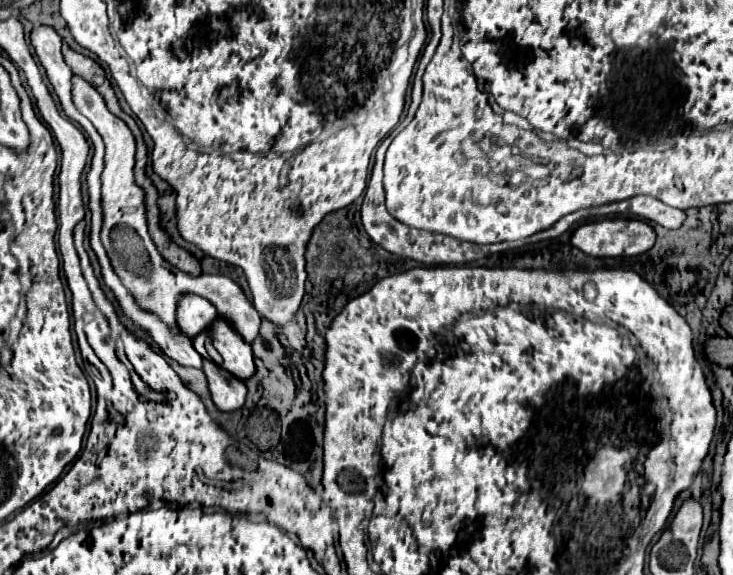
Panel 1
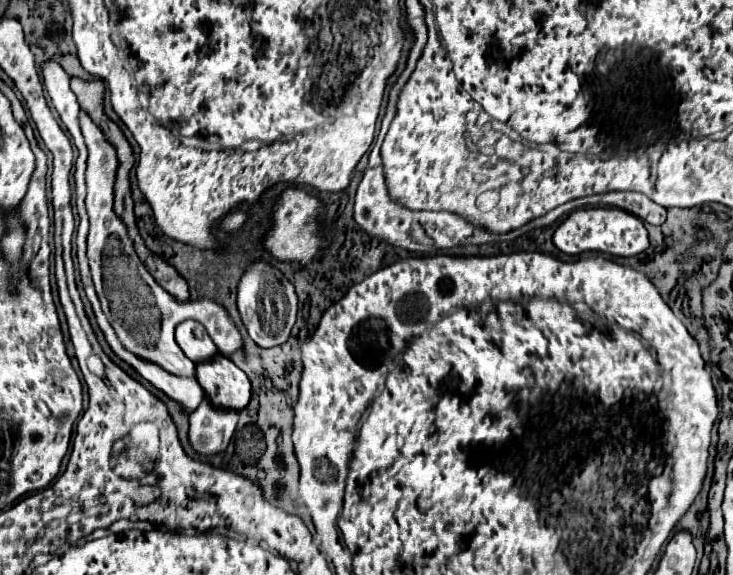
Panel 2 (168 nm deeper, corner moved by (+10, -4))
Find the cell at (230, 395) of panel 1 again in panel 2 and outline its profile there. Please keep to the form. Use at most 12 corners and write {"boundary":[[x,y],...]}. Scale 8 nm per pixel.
{"boundary":[[204,399],[190,415],[188,443],[200,455],[224,453],[238,415]]}

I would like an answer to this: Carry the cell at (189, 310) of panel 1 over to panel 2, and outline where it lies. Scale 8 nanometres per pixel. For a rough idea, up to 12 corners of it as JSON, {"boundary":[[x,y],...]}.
{"boundary":[[186,319],[176,343],[194,363],[218,355],[202,323]]}

